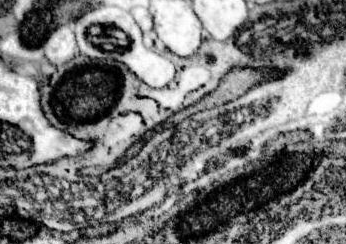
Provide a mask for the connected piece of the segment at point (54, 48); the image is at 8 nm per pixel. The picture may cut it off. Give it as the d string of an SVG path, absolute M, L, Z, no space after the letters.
M59 27L55 29L47 43L45 43L45 57L55 63L55 65L63 65L67 61L71 61L75 55L79 53L77 49L77 41L73 31L69 31L67 27Z

